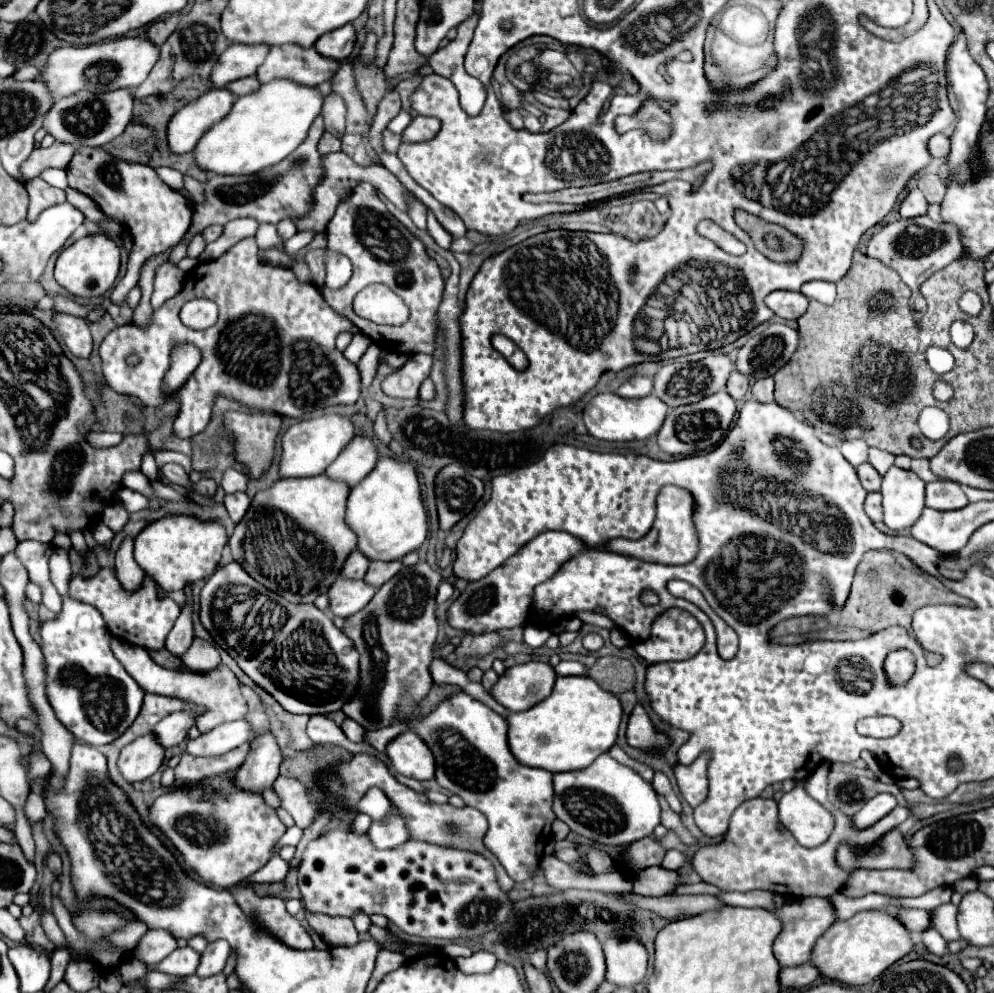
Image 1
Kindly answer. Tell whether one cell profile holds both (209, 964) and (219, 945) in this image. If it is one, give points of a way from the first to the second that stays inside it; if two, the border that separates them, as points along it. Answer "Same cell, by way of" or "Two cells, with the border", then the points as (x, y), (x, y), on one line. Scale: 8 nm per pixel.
Same cell, by way of (214, 959)

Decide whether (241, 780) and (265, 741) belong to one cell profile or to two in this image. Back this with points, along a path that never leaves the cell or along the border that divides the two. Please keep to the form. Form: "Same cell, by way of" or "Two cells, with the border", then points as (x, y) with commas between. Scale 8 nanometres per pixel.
Same cell, by way of (247, 782)

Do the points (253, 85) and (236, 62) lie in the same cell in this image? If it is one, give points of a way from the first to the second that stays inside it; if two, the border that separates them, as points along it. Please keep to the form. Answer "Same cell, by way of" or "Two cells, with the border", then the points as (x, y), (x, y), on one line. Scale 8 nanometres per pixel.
Two cells, with the border (226, 87), (228, 84), (234, 82), (234, 80), (240, 80), (240, 78), (247, 78), (248, 76), (255, 75)

